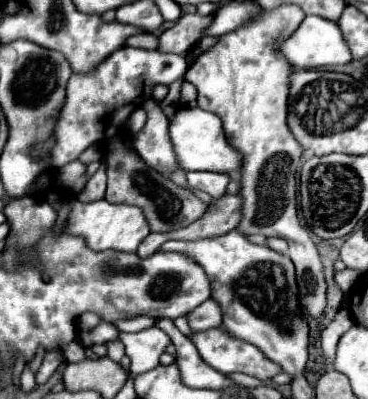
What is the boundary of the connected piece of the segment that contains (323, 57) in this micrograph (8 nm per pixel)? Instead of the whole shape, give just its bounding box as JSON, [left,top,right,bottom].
[281,16,351,70]

